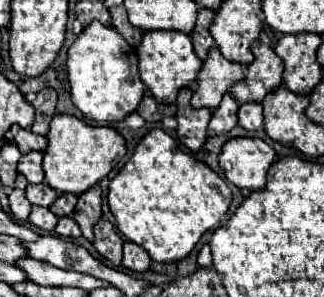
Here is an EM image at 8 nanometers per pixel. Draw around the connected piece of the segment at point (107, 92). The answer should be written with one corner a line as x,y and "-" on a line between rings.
93,20
87,28
77,34
75,42
67,50
67,74
71,84
71,100
83,112
83,116
99,122
113,124
131,114
143,94
145,84
139,78
137,70
137,54
125,42
125,38
109,26

